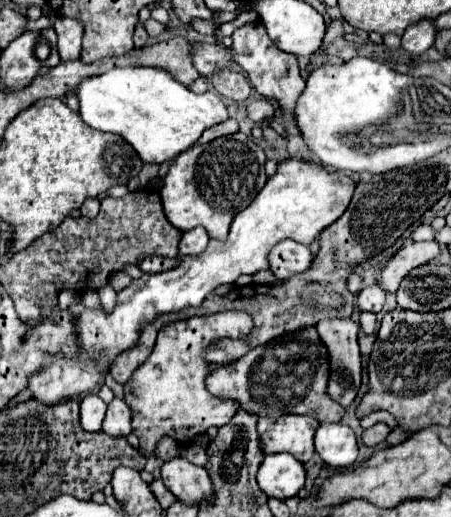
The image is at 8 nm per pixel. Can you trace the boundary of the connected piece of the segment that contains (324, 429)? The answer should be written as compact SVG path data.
M321 424L315 434L315 450L333 468L349 468L357 460L357 438L347 424Z

